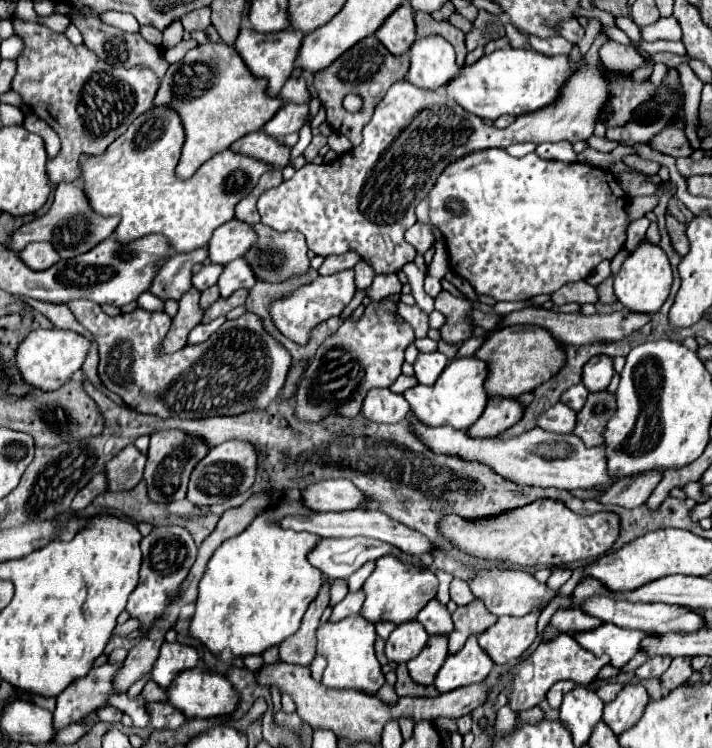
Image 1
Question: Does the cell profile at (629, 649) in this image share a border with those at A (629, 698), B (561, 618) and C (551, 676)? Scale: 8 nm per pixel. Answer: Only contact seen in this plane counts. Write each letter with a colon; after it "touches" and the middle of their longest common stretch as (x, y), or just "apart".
A: apart
B: touches (584, 630)
C: touches (588, 649)

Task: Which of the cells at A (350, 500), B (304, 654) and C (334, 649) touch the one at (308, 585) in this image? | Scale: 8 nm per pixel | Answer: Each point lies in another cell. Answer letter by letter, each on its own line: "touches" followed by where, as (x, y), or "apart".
A: touches (306, 506)
B: touches (304, 613)
C: apart

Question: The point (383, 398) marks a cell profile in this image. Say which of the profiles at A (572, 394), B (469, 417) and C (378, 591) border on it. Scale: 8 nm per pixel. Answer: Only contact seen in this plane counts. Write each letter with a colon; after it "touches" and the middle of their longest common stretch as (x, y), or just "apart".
A: apart
B: touches (406, 401)
C: apart

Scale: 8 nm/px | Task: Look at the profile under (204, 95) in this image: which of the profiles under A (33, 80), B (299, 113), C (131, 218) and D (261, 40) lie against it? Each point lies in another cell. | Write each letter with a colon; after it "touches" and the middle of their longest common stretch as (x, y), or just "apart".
A: touches (156, 92)
B: touches (272, 116)
C: touches (184, 142)
D: touches (254, 75)

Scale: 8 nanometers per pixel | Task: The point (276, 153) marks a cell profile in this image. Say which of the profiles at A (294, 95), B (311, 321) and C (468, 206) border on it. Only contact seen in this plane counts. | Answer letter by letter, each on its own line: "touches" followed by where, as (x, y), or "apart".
A: apart
B: apart
C: apart

